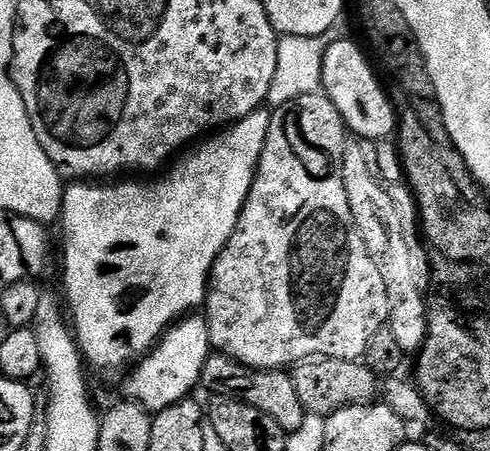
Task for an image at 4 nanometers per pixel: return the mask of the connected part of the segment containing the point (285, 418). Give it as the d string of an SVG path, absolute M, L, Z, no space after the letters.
M212 352L211 356L205 359L205 367L201 371L201 385L202 388L208 389L208 394L235 397L238 401L257 407L257 411L269 415L269 419L273 419L277 427L281 427L288 435L296 433L308 415L301 398L297 396L297 387L293 387L291 374L287 371L250 369L248 365L237 363L231 357Z

